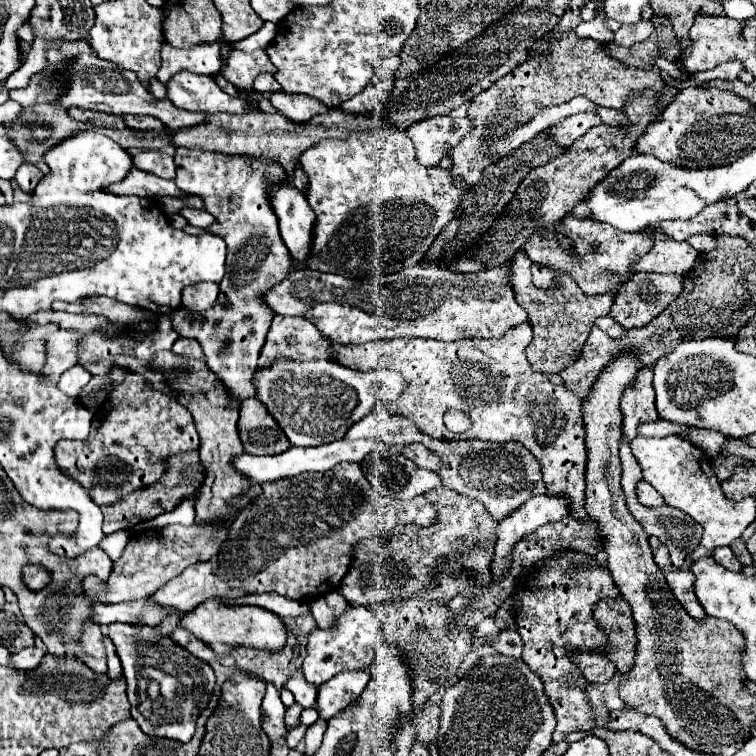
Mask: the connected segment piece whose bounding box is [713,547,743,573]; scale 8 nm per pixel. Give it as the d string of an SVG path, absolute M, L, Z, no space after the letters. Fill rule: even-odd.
M717 547L715 551L713 551L713 557L725 567L725 569L731 569L731 571L735 571L735 573L739 573L741 571L741 563L735 559L735 555L733 555L733 551L729 549L729 547Z

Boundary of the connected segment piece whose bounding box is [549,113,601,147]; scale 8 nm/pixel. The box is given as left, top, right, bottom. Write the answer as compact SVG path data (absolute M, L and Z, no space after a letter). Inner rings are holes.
M577 113L577 115L567 117L563 123L557 123L555 127L549 127L549 135L557 143L561 143L565 147L571 147L573 141L583 137L591 127L595 127L599 123L601 123L601 119L595 113Z

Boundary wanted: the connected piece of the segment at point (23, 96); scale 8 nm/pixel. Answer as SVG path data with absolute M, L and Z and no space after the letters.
M13 89L13 91L9 93L9 97L11 97L13 101L17 101L17 103L21 103L25 109L31 109L31 107L35 105L35 101L33 101L35 91L27 91L27 89Z

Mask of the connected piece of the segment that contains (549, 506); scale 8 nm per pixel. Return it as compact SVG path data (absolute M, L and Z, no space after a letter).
M537 495L527 499L519 509L515 509L513 513L509 513L505 519L501 519L497 523L497 545L495 545L495 557L491 561L491 573L493 579L505 579L505 575L511 569L513 563L513 553L515 553L515 545L529 533L533 533L537 527L545 525L545 523L553 523L559 519L565 519L571 513L571 499L567 495Z

